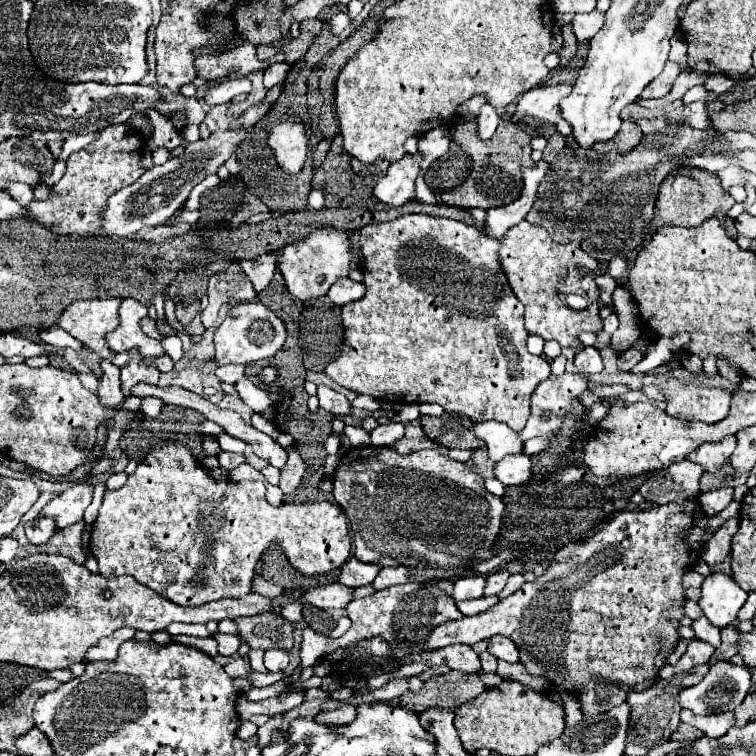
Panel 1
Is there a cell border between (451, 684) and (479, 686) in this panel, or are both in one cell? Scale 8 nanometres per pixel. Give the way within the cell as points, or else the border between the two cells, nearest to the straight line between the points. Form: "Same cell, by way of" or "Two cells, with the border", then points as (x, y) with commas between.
Same cell, by way of (465, 686)

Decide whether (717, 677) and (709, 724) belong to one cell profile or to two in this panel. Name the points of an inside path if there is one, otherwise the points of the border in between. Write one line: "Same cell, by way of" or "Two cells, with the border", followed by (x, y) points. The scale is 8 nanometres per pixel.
Two cells, with the border (682, 708), (690, 709), (691, 711), (693, 711), (693, 713), (696, 713), (697, 715), (714, 715), (715, 713), (734, 712)

